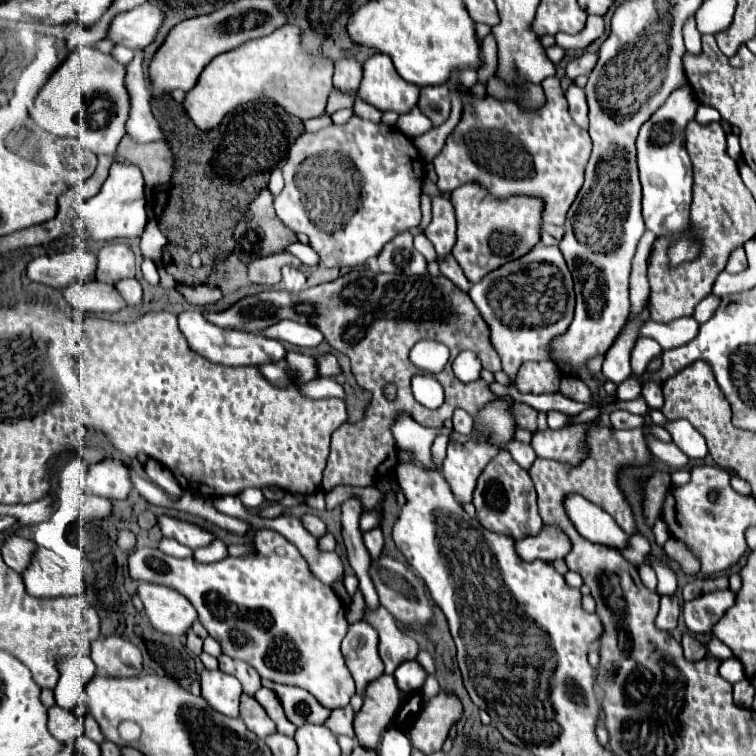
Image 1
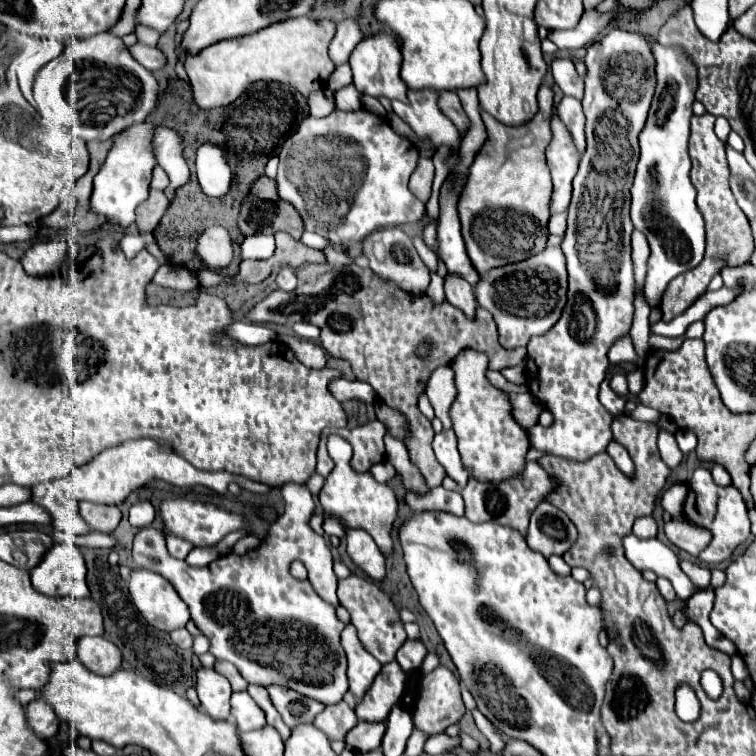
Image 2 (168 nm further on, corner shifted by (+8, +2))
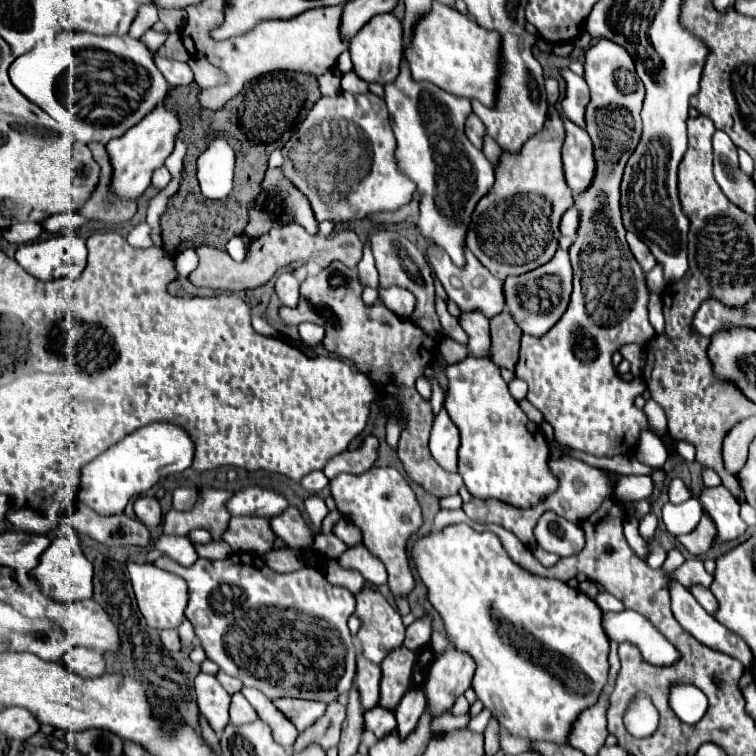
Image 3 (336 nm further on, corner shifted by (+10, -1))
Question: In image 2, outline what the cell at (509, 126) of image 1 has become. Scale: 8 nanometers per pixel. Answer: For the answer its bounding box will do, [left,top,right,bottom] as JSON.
[547,114,579,214]

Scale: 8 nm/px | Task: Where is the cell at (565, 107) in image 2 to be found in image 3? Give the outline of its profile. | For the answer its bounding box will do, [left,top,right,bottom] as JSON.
[561,113,595,193]

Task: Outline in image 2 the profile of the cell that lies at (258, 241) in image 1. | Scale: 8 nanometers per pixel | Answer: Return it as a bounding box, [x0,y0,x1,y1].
[239,176,305,240]

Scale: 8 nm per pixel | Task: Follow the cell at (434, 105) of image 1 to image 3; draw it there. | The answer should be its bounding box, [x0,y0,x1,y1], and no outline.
[465,115,485,149]

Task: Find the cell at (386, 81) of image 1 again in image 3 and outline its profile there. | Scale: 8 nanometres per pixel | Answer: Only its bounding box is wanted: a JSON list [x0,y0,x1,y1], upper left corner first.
[349,13,403,83]

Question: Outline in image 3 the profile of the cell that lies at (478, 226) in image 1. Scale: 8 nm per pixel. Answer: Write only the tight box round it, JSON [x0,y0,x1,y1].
[467,79,573,277]

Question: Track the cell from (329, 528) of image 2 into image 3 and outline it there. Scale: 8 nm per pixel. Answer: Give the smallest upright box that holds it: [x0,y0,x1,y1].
[333,519,361,547]

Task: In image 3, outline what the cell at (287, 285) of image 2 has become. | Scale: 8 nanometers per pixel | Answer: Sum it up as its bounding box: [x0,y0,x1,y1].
[275,273,299,307]

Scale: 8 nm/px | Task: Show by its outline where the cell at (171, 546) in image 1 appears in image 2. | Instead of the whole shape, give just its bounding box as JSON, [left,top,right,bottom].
[167,536,195,558]

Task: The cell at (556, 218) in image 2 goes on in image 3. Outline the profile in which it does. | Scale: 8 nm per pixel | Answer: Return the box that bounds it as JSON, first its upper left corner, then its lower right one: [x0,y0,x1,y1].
[561,209,579,237]

